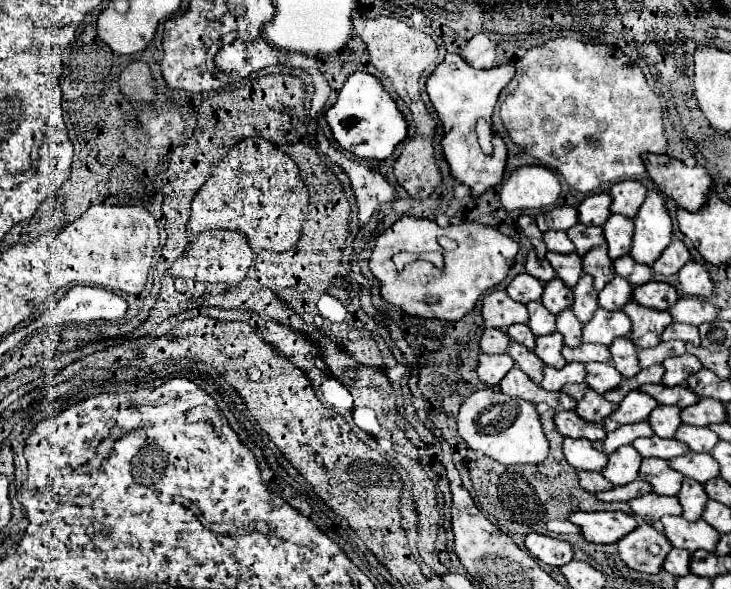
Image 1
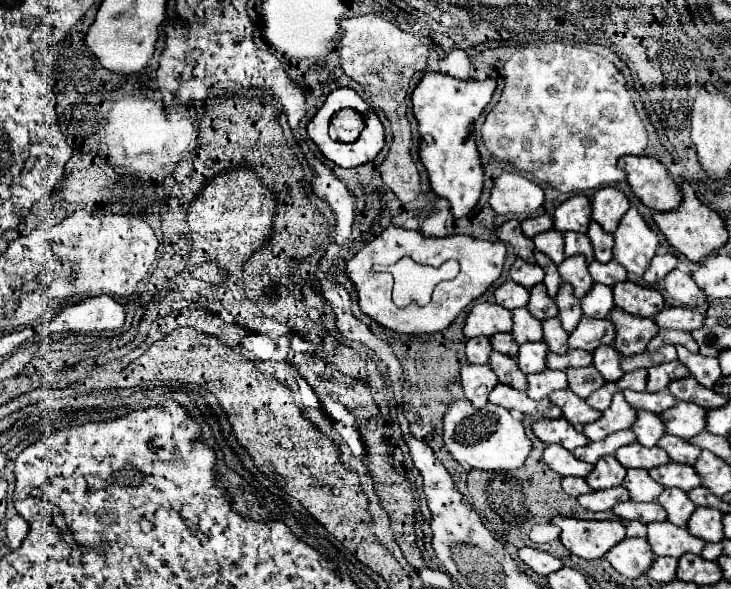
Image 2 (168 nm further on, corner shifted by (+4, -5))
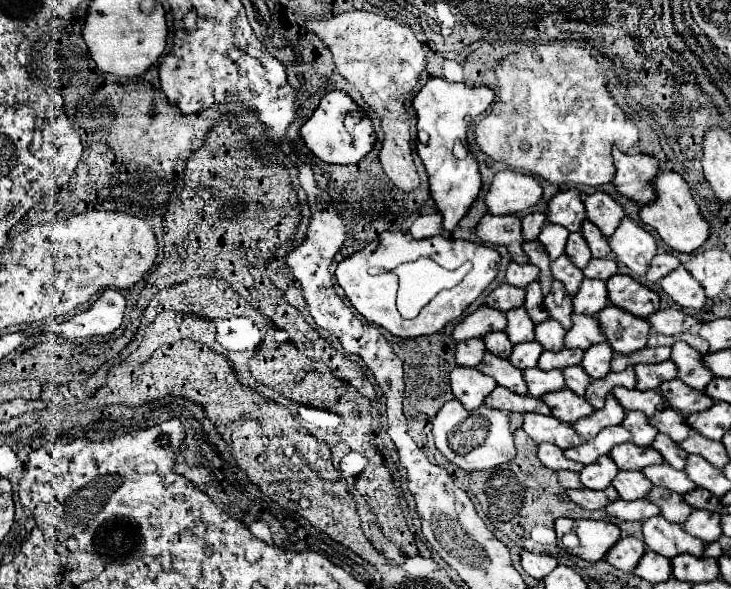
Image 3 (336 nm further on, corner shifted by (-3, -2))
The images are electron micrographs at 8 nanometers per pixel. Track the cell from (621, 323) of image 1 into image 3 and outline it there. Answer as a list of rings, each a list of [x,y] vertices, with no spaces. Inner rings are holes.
[[[572,315],[572,329],[564,337],[564,347],[588,349],[596,343],[604,343],[604,335],[600,335],[600,325],[596,319],[586,315]]]

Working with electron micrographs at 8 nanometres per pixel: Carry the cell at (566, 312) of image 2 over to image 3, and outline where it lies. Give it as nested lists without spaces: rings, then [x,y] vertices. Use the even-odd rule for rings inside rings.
[[[552,283],[552,291],[544,297],[544,307],[550,313],[552,319],[556,319],[566,331],[572,327],[570,315],[572,315],[572,297],[564,293],[564,287],[560,283]],[[558,295],[558,299],[556,299]]]

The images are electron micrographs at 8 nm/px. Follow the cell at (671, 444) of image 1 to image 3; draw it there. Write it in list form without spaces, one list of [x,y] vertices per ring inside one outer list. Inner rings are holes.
[[[620,443],[612,447],[608,457],[620,467],[620,471],[640,471],[648,465],[662,463],[658,451],[652,451],[652,447],[636,447],[634,443]]]

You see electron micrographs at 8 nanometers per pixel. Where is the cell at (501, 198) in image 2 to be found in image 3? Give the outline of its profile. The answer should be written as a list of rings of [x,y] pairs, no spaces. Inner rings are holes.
[[[500,171],[494,175],[494,181],[484,197],[486,209],[492,215],[522,213],[538,203],[542,197],[540,183],[526,173]]]

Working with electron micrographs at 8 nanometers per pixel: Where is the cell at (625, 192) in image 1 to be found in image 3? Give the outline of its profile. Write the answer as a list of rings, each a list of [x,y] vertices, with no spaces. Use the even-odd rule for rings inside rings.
[[[602,191],[588,195],[584,199],[584,207],[586,207],[586,219],[592,221],[602,231],[604,237],[610,237],[624,217],[624,209],[608,193]]]

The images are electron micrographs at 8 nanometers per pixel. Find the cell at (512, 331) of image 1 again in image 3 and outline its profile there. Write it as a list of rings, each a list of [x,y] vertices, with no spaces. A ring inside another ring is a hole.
[[[488,333],[482,337],[486,349],[498,357],[506,357],[512,353],[512,343],[508,343],[508,337],[504,333]]]

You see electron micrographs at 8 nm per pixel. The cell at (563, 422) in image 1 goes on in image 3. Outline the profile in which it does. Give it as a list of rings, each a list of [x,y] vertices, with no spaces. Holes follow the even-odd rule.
[[[526,413],[524,415],[524,423],[522,429],[536,441],[548,441],[558,445],[560,449],[568,449],[568,447],[578,447],[582,443],[580,435],[576,435],[576,431],[572,431],[570,423],[558,421],[552,415],[538,415],[538,413]]]

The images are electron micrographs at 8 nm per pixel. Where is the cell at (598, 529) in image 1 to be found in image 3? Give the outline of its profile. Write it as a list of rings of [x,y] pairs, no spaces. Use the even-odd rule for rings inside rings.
[[[562,517],[556,519],[554,529],[558,537],[558,547],[586,561],[600,561],[610,551],[610,547],[620,539],[620,529],[614,523],[606,521],[582,521]],[[566,533],[574,533],[578,537],[578,545],[574,549],[562,545],[562,537]]]

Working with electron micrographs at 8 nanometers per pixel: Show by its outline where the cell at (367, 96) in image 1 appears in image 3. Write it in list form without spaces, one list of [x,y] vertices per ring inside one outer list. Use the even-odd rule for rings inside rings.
[[[330,91],[320,99],[320,105],[312,117],[300,127],[300,139],[320,161],[332,165],[358,163],[374,147],[376,141],[372,121],[344,91]]]

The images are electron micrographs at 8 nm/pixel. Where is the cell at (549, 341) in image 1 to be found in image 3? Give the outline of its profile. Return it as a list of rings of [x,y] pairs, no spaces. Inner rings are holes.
[[[530,341],[530,343],[520,343],[520,345],[514,345],[512,347],[512,355],[510,355],[510,363],[516,367],[516,369],[528,369],[528,367],[536,367],[538,359],[540,359],[540,353],[542,353],[542,347],[540,343],[536,341]]]

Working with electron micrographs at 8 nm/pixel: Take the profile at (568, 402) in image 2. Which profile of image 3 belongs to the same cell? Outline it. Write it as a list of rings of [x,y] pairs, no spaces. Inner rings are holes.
[[[566,387],[554,393],[544,393],[540,399],[550,407],[552,417],[564,423],[574,423],[582,417],[592,415],[594,411],[594,407],[584,397],[578,397],[574,391],[568,391]]]

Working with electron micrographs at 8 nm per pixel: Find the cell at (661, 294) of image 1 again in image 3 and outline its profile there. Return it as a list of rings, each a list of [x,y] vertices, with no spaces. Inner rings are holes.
[[[612,275],[606,281],[608,299],[612,305],[636,315],[636,317],[648,317],[654,311],[660,309],[660,297],[658,293],[650,291],[648,287],[640,285],[636,279],[628,275]]]

